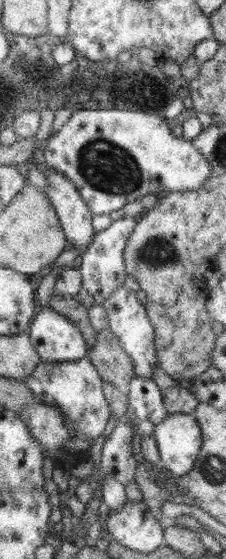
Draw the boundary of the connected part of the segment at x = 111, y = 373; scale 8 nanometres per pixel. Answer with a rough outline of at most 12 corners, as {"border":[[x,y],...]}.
{"border":[[112,330],[97,332],[88,358],[103,381],[125,390],[133,359]]}

